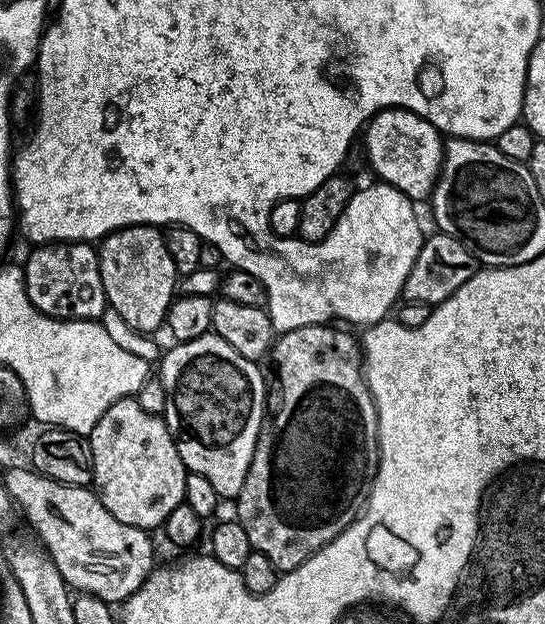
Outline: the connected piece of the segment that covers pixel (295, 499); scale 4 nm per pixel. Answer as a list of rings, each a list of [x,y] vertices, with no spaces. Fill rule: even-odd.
[[[317,323],[300,329],[292,329],[275,338],[268,356],[269,362],[274,362],[274,380],[271,378],[268,383],[266,414],[262,416],[262,428],[258,434],[256,449],[252,453],[252,465],[248,465],[244,485],[236,500],[236,506],[238,506],[236,518],[240,525],[244,525],[244,533],[248,533],[251,548],[264,553],[264,557],[272,561],[272,565],[279,573],[296,569],[324,545],[331,543],[344,529],[348,529],[348,525],[354,523],[365,508],[378,472],[378,410],[374,404],[374,394],[370,392],[366,384],[362,349],[355,336],[353,339],[348,332],[341,331],[338,327],[341,326]]]

